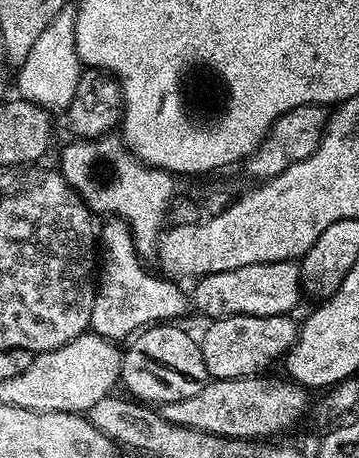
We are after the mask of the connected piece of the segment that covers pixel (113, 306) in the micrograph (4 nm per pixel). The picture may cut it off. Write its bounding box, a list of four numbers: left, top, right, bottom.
[90,218,190,341]

